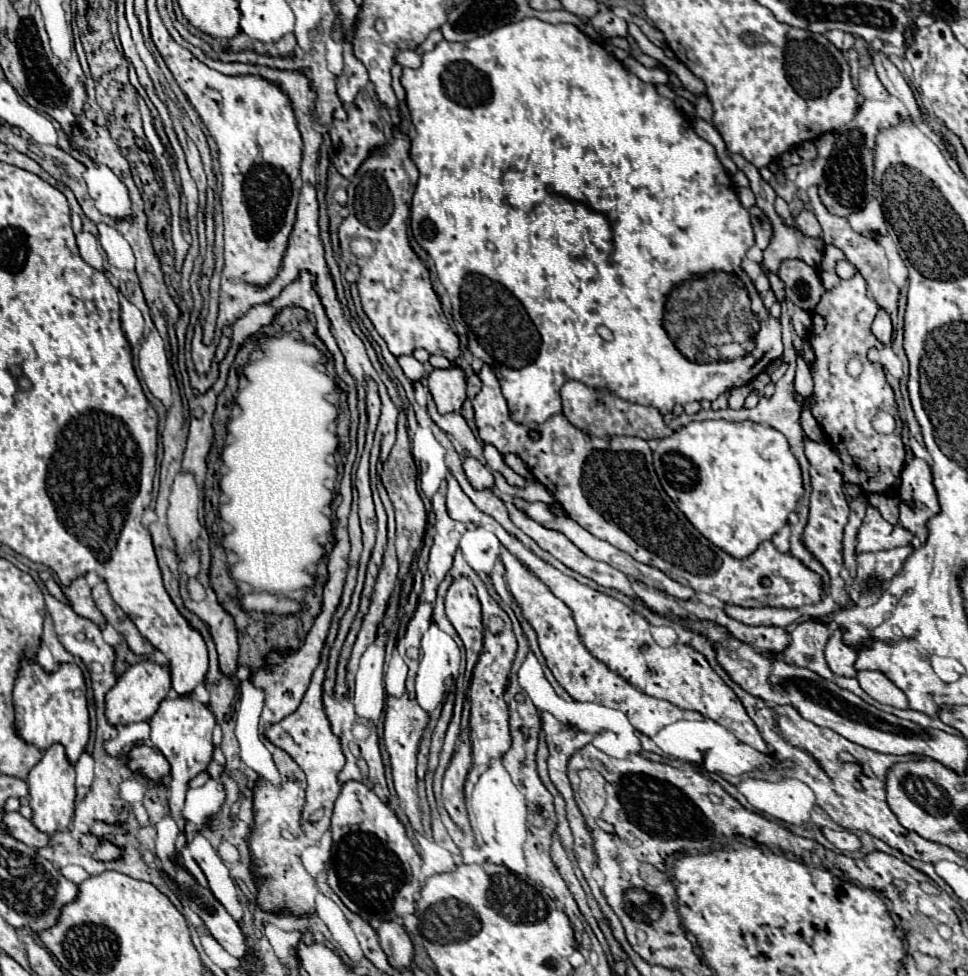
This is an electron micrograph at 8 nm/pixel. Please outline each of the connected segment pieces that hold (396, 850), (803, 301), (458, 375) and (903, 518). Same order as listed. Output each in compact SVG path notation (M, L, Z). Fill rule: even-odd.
M346 782L342 786L340 796L334 802L330 830L334 840L330 864L332 864L332 874L336 876L336 884L330 884L330 888L346 904L346 908L358 914L362 920L366 920L372 928L378 928L378 924L386 920L396 920L396 918L404 918L406 914L412 914L414 894L420 888L422 858L418 856L412 840L406 836L406 830L402 822L396 818L396 814L386 804L382 804L366 784Z
M784 260L778 268L778 276L786 284L786 300L812 312L822 298L822 280L818 270L802 260Z
M456 366L448 370L434 370L428 376L428 390L438 406L440 414L458 412L466 400L466 378Z
M908 456L900 476L900 526L910 530L920 542L926 540L926 520L938 514L938 498L932 484L930 466L914 456Z

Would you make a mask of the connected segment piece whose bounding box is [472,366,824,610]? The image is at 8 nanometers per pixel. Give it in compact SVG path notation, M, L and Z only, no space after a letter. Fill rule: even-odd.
M482 366L480 380L482 388L472 398L480 440L492 444L500 454L518 454L534 478L554 494L568 518L578 522L592 536L610 542L642 564L662 570L678 584L720 598L724 604L790 610L822 602L824 590L820 574L806 568L792 554L778 552L772 542L762 542L750 558L738 560L706 540L664 492L652 468L652 450L646 440L630 436L598 440L572 426L564 414L556 414L548 422L536 426L540 438L532 440L526 424L512 422L500 384L490 366ZM760 576L768 576L772 586L762 586Z

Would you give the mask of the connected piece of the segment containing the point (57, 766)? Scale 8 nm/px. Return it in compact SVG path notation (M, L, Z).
M62 744L50 746L42 760L30 770L28 774L28 788L30 788L30 808L32 808L32 824L46 834L66 830L72 814L74 814L74 800L76 800L76 786L74 786L76 772L66 758Z

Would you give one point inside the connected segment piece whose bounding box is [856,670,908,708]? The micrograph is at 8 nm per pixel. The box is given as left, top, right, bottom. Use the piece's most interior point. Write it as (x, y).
(876, 684)

